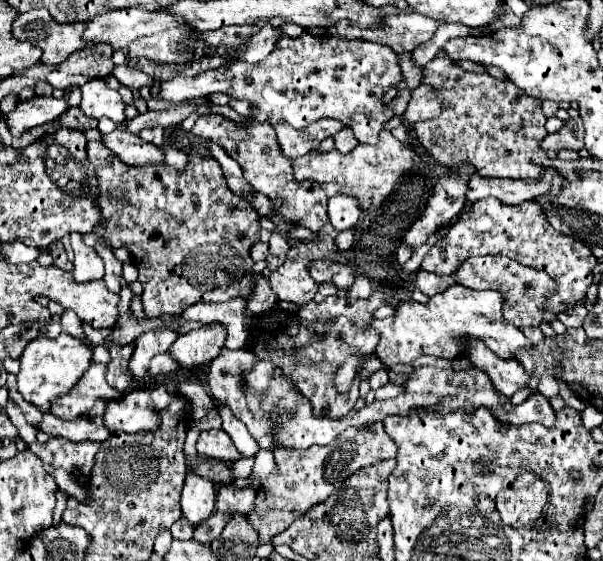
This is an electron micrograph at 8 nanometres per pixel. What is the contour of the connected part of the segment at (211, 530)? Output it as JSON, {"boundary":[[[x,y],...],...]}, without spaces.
{"boundary":[[[214,513],[208,521],[200,523],[194,529],[194,539],[200,543],[210,545],[214,539],[220,537],[222,529],[224,529],[224,521],[228,521],[228,517],[232,517],[232,513]]]}

